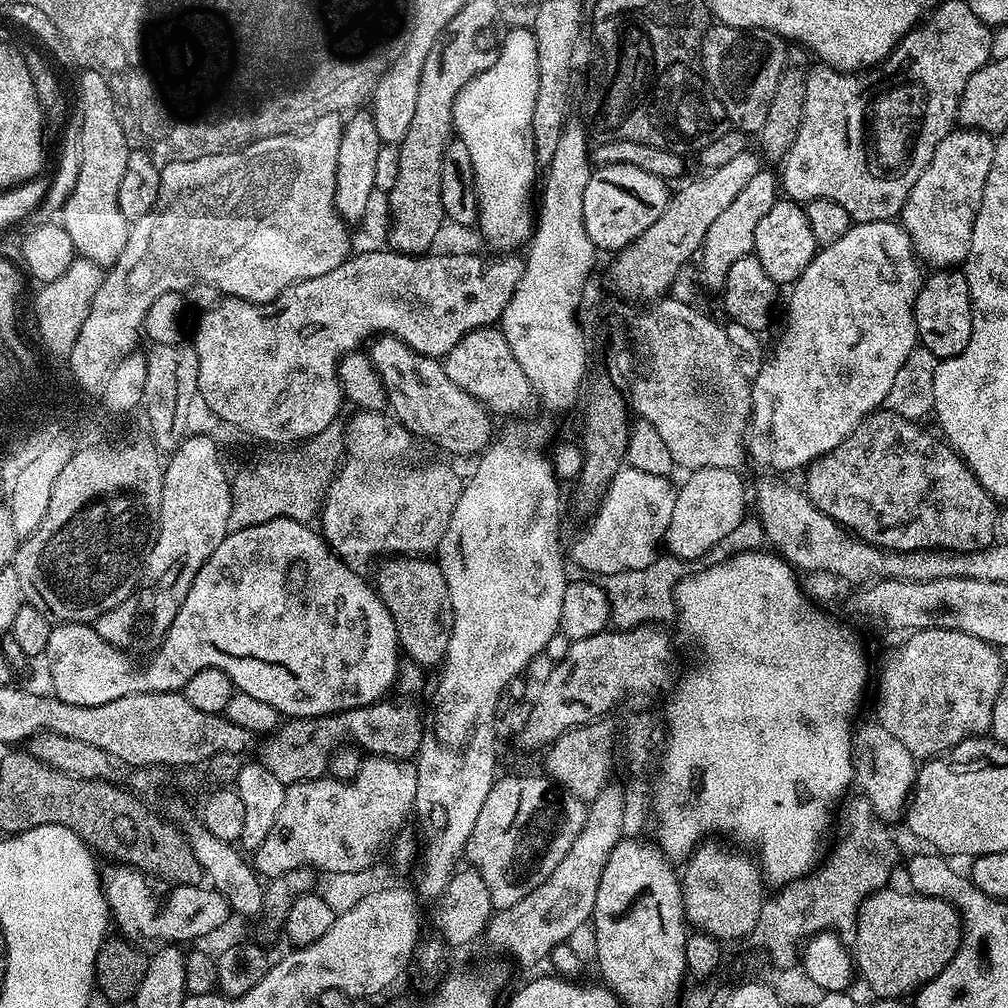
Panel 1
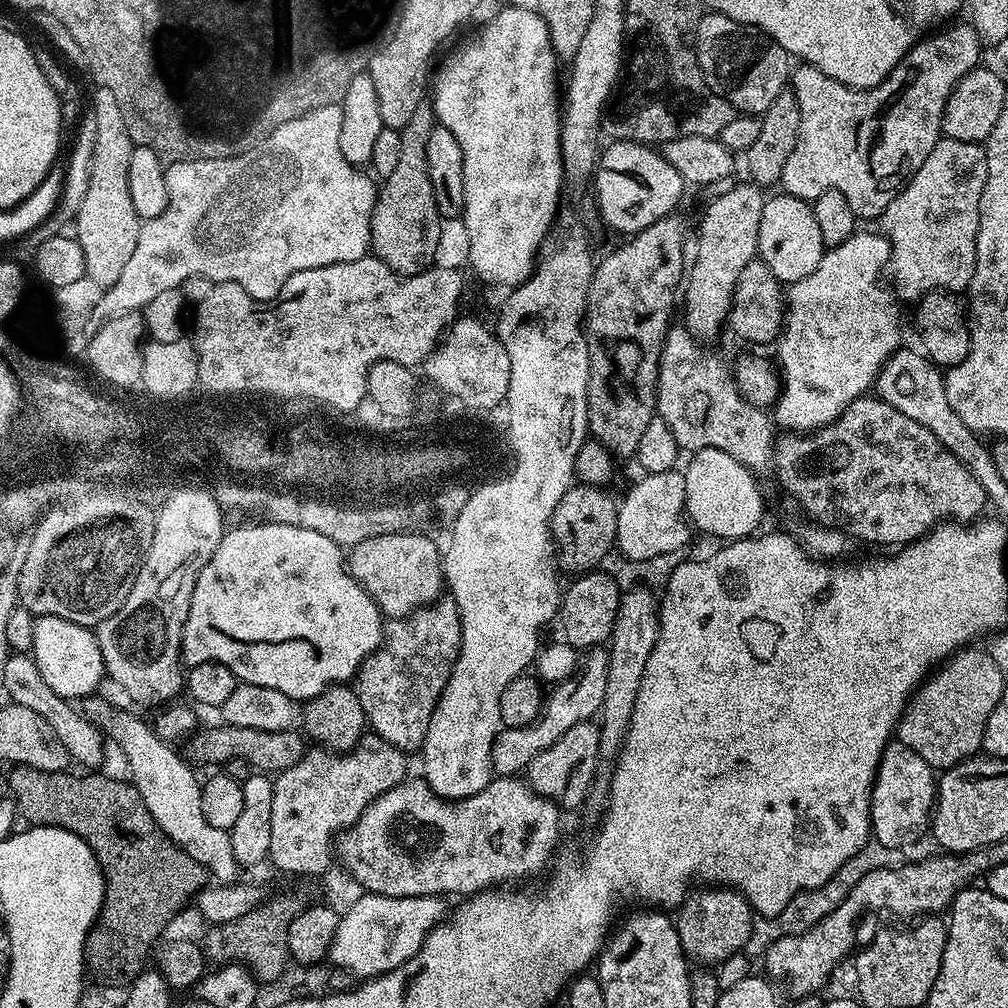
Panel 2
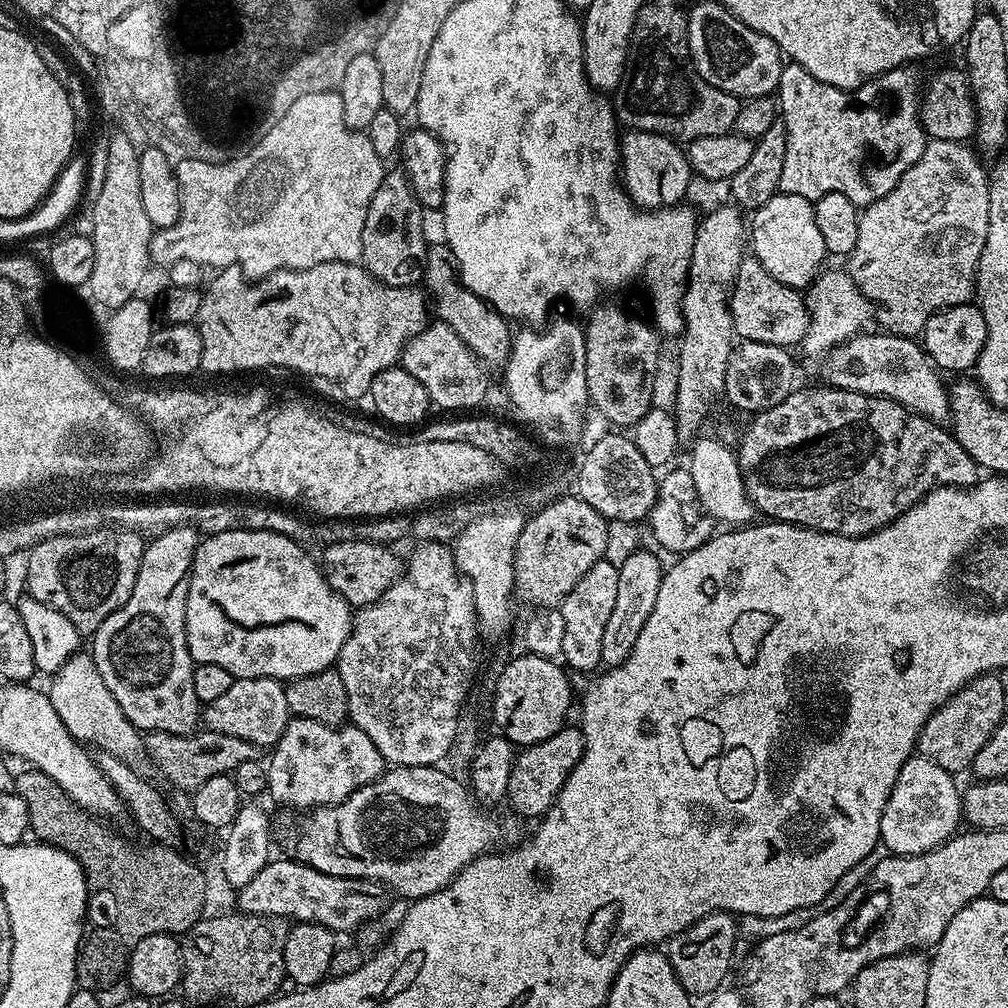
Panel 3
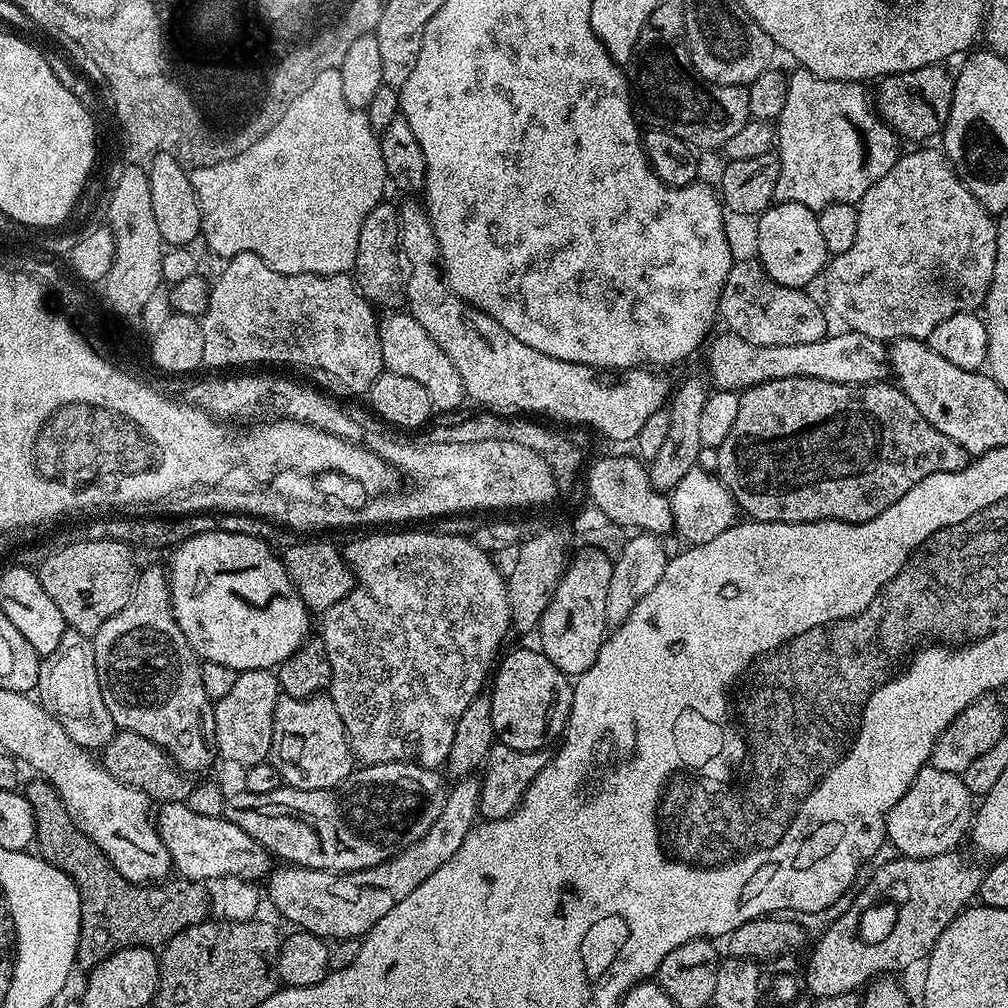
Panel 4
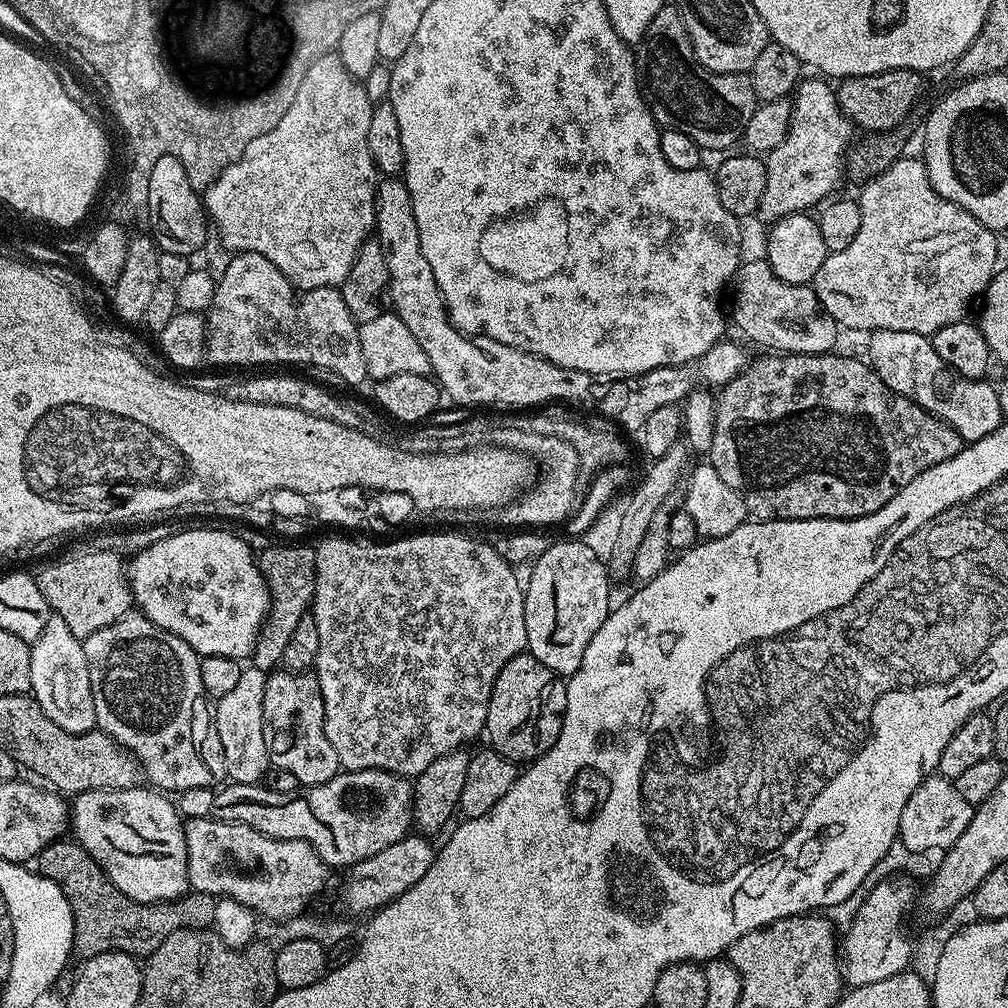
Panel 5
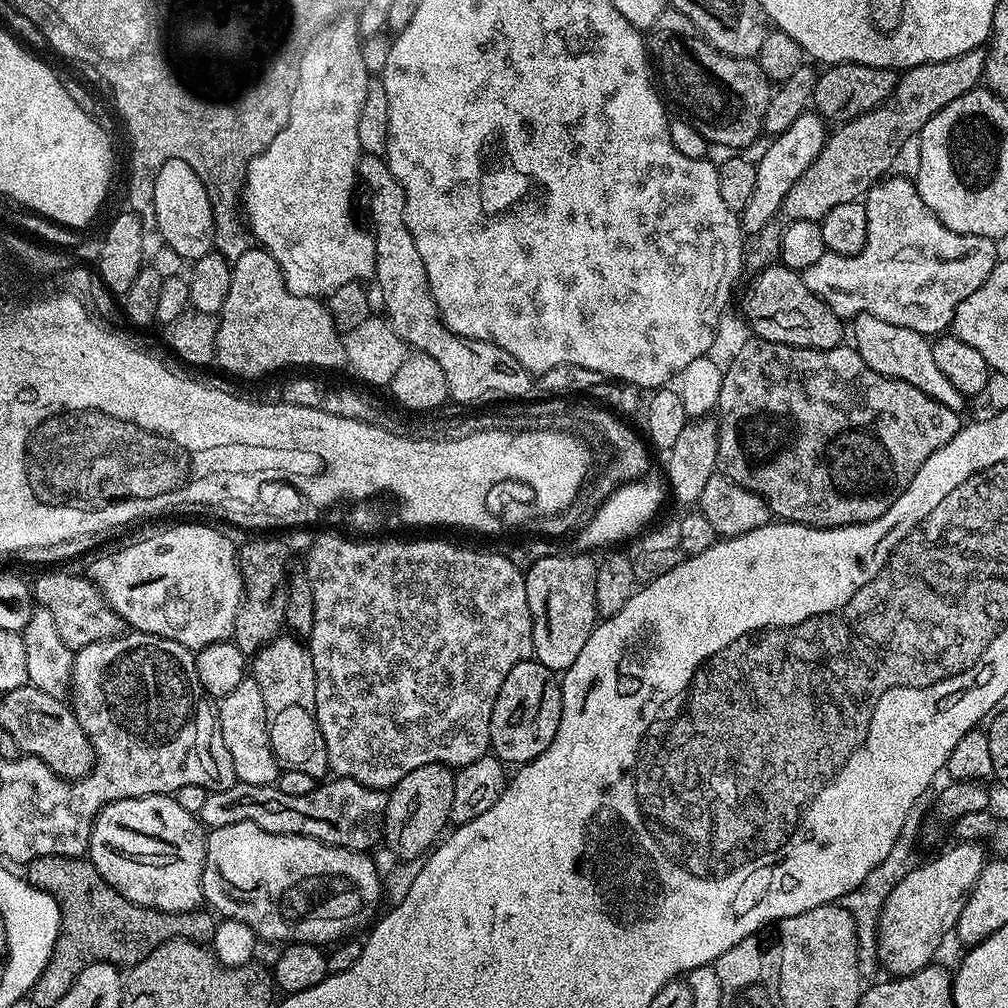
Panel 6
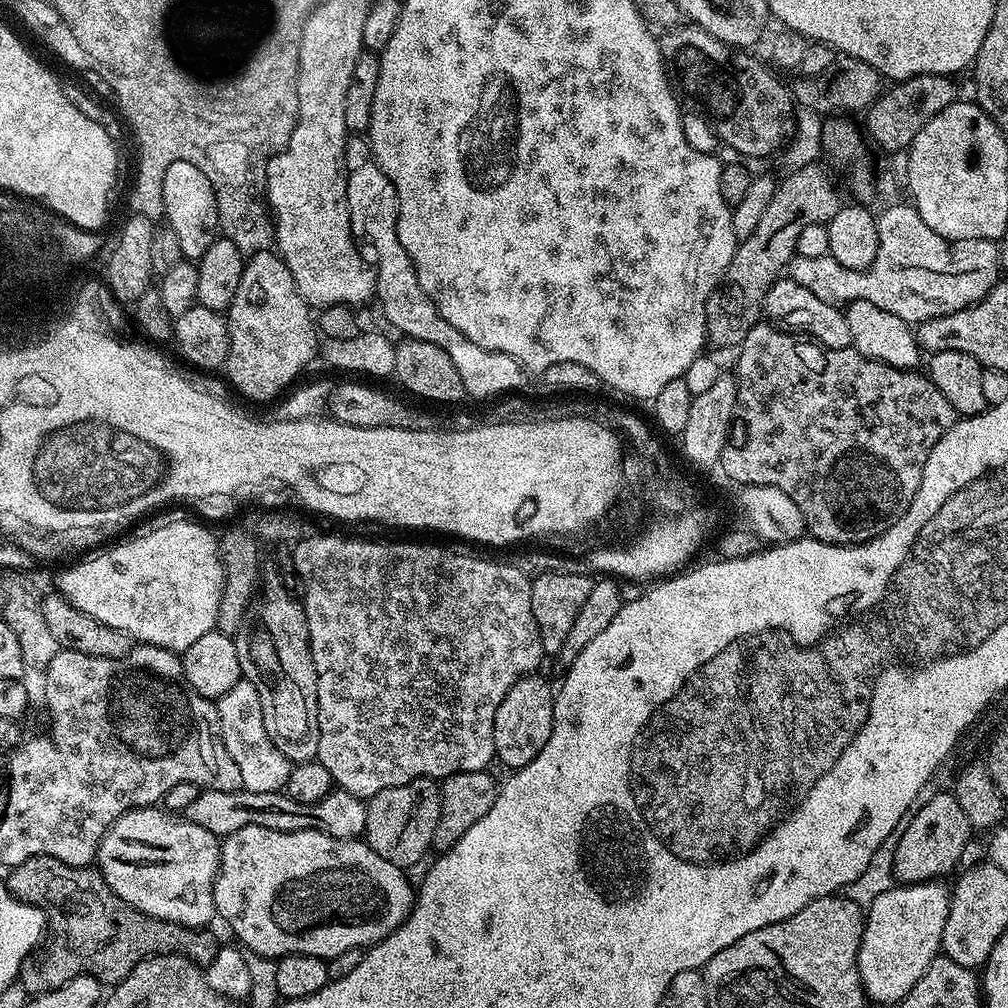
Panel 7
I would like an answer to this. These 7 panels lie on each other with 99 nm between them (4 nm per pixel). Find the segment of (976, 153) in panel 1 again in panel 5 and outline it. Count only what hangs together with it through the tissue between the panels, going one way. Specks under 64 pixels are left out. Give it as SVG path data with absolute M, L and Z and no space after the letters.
M898 159L885 172L879 172L865 184L868 185L861 190L860 196L858 195L858 203L862 210L862 226L858 226L858 235L855 236L854 242L850 242L850 246L846 246L846 250L828 253L826 262L822 262L818 274L813 278L810 285L815 290L824 309L830 314L830 318L834 318L841 329L853 328L856 332L864 332L863 334L871 334L878 330L906 330L910 334L922 334L929 338L938 330L942 330L942 326L950 326L950 322L965 319L969 315L967 312L968 307L972 304L972 299L975 296L976 299L983 297L985 290L988 289L988 283L998 271L996 260L997 233L986 226L982 226L982 222L978 222L974 218L974 214L970 214L954 202L942 198L942 194L938 194L938 190L934 190L934 186L930 184L923 159Z

